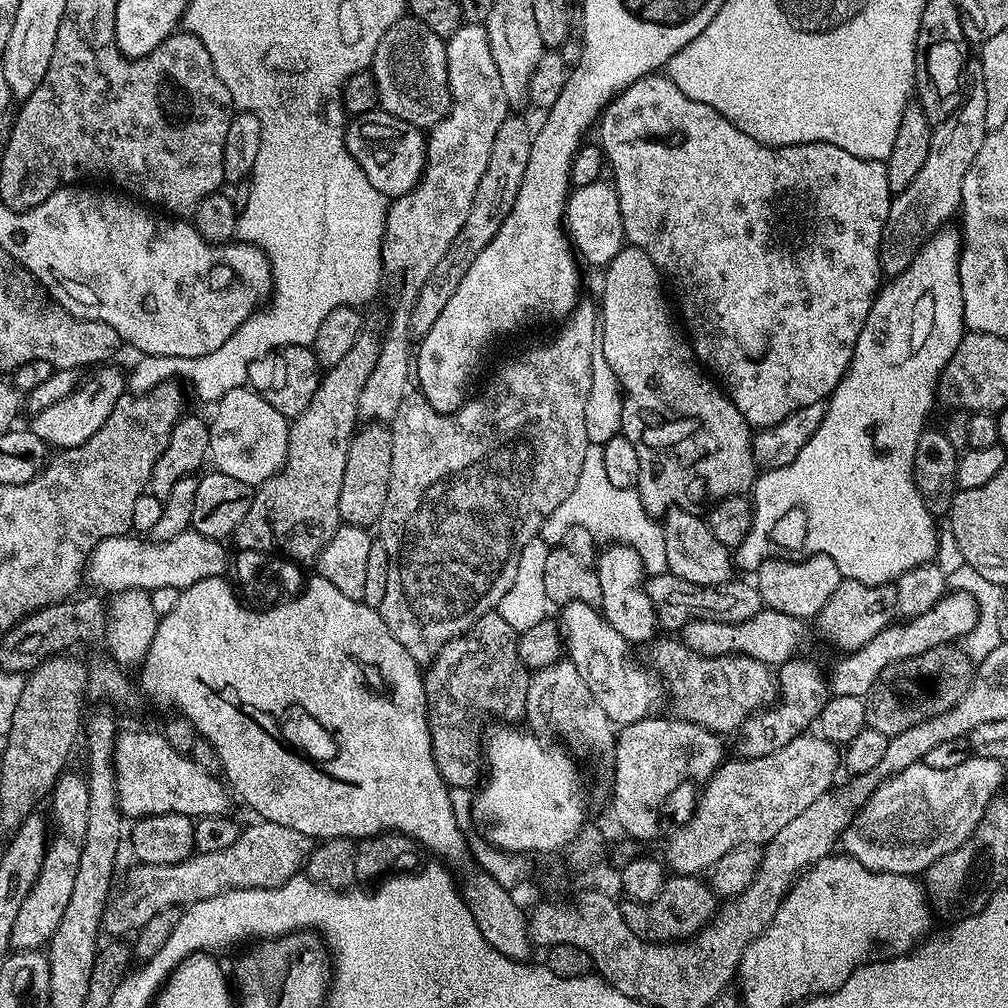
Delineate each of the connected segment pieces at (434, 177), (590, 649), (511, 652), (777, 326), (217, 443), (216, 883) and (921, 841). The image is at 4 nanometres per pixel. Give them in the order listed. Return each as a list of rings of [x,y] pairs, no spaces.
[[[463,23],[453,36],[447,37],[446,66],[452,95],[450,110],[427,133],[424,172],[416,188],[405,196],[397,196],[388,205],[382,262],[387,279],[392,279],[392,288],[396,291],[396,309],[392,312],[388,333],[383,333],[378,362],[374,362],[374,370],[370,370],[366,386],[362,386],[360,416],[368,422],[391,421],[402,398],[410,391],[408,380],[410,384],[414,344],[408,327],[418,290],[422,290],[426,278],[430,278],[430,270],[438,266],[442,254],[446,254],[454,238],[458,238],[462,222],[466,222],[466,214],[470,214],[478,182],[482,182],[482,174],[486,174],[494,134],[498,134],[498,126],[502,126],[510,114],[485,25]]]
[[[570,602],[563,605],[559,612],[558,623],[564,637],[567,659],[578,666],[578,674],[586,678],[590,694],[594,694],[598,706],[606,710],[613,725],[633,724],[661,711],[660,699],[665,699],[666,688],[660,673],[647,663],[639,664],[632,657],[633,649],[629,641],[624,640],[622,634],[608,624],[599,607],[584,602]]]
[[[496,610],[482,614],[482,618],[478,618],[478,622],[474,622],[463,636],[446,642],[446,646],[442,646],[440,653],[427,665],[423,678],[430,742],[438,774],[442,774],[449,789],[464,787],[472,790],[481,783],[482,776],[476,773],[475,764],[482,760],[482,733],[489,722],[520,722],[525,719],[529,675],[529,668],[518,654],[518,634]]]
[[[664,74],[644,76],[616,95],[600,113],[599,128],[598,143],[604,151],[605,161],[610,165],[610,180],[618,194],[627,243],[650,254],[663,279],[672,283],[676,300],[680,303],[678,316],[682,324],[684,319],[683,327],[696,359],[705,369],[715,373],[747,424],[756,430],[769,428],[802,410],[802,406],[827,401],[850,366],[858,334],[862,334],[862,326],[882,284],[880,239],[894,195],[890,182],[886,182],[885,161],[854,158],[854,154],[842,150],[842,146],[821,140],[813,144],[787,144],[781,148],[771,148],[750,138],[750,134],[742,134],[742,130],[722,118],[718,110],[702,102],[694,102],[694,98],[686,98],[686,94],[682,94],[682,90],[678,90],[678,86],[674,86],[674,82]]]
[[[245,386],[242,388],[235,388],[225,394],[220,400],[215,401],[214,408],[216,413],[213,414],[212,420],[210,416],[210,423],[208,424],[208,454],[213,464],[215,471],[222,474],[230,474],[230,478],[238,478],[238,482],[246,482],[253,486],[258,486],[262,482],[266,482],[270,477],[276,476],[283,468],[286,458],[288,457],[288,429],[290,427],[289,421],[282,415],[278,414],[278,410],[274,410],[274,406],[270,406],[270,402],[263,395],[260,396],[256,392],[251,392],[251,387]]]
[[[269,820],[255,823],[245,827],[226,850],[196,852],[177,864],[137,863],[109,896],[104,907],[103,931],[112,935],[109,937],[124,938],[127,932],[139,932],[154,914],[162,914],[162,910],[197,904],[235,888],[277,888],[285,884],[305,867],[314,847],[313,837],[298,834],[298,830],[290,830],[290,826],[278,826]]]
[[[972,754],[962,766],[934,770],[922,762],[884,780],[844,829],[842,848],[871,872],[915,877],[976,833],[986,810],[997,799],[1005,765]]]

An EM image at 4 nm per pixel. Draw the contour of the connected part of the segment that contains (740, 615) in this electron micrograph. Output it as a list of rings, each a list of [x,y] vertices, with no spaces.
[[[671,574],[649,575],[646,580],[646,591],[661,629],[680,630],[692,620],[717,620],[741,624],[746,622],[746,618],[754,618],[754,614],[758,614],[762,607],[760,591],[755,583],[743,584],[738,578],[728,579],[718,585],[692,585]]]

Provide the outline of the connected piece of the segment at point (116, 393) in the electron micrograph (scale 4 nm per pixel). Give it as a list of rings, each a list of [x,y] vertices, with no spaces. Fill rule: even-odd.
[[[100,366],[91,373],[92,377],[85,379],[76,391],[72,392],[62,402],[54,402],[54,406],[46,406],[46,410],[35,413],[31,417],[30,431],[38,434],[42,442],[56,450],[77,448],[82,446],[98,430],[102,430],[102,422],[110,418],[110,410],[126,392],[126,376],[113,366]]]

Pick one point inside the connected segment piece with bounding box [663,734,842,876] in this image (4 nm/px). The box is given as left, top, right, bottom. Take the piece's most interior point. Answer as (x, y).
(749, 799)

